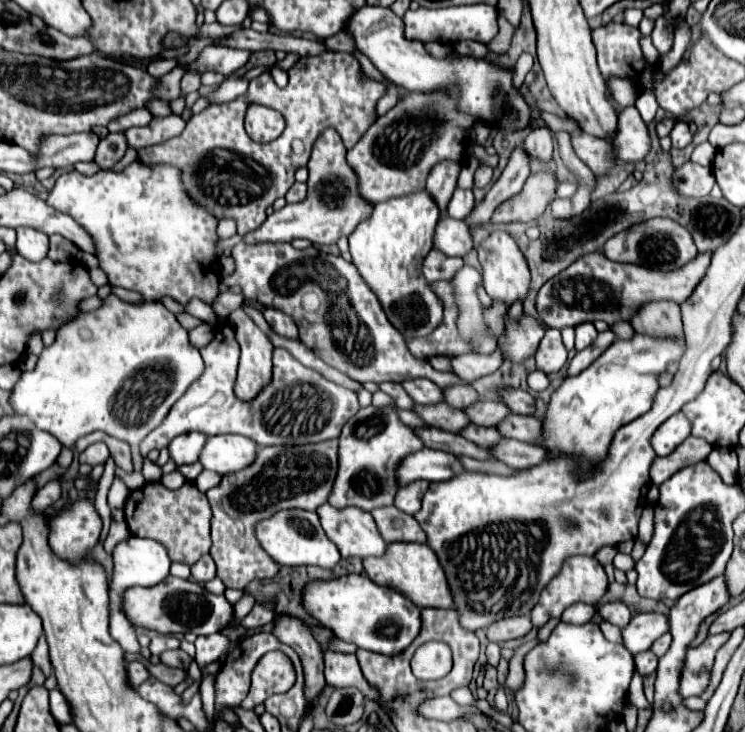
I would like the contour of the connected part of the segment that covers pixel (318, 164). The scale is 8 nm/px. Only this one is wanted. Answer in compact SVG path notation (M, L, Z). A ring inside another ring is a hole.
M325 129L315 145L309 167L309 193L307 199L295 205L285 205L283 209L271 213L263 225L247 235L245 243L291 243L293 239L309 239L313 245L333 245L341 235L349 235L367 215L371 205L365 203L357 193L357 177L345 161L345 145L335 129ZM351 227L351 229L349 229Z

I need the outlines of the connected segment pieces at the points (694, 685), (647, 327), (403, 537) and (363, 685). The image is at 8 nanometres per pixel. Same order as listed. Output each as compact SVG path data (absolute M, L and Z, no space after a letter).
M729 633L709 635L701 645L691 647L687 651L683 673L679 677L679 695L691 697L701 695L709 683L709 671L719 647L729 639Z
M651 301L651 305L643 305L629 323L639 333L653 337L679 337L679 333L683 333L681 311L673 301Z
M379 507L373 509L371 515L377 521L377 527L387 543L427 543L427 535L423 533L415 517L401 513L397 507Z
M327 651L325 653L325 681L331 687L349 687L349 685L353 685L365 697L377 701L377 693L365 681L365 677L363 677L363 673L359 669L359 663L357 663L357 657L355 655Z

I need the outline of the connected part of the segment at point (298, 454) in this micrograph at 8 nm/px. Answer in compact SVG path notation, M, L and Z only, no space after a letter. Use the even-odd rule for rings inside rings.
M337 439L313 445L259 447L255 461L247 469L223 477L217 487L207 491L213 511L211 557L217 565L217 577L225 583L225 587L245 589L253 579L273 579L279 573L279 565L271 561L259 545L255 525L283 509L317 511L319 505L327 503L335 475Z

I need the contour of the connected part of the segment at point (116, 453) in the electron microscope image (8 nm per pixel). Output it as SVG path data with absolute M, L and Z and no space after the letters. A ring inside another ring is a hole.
M95 431L95 433L89 433L87 437L79 439L79 441L77 441L77 451L83 451L87 445L97 443L97 441L103 441L103 443L109 447L115 463L117 463L121 469L133 471L133 467L129 467L129 461L131 461L131 445L127 445L127 441L119 441L119 439L103 433L103 431Z

